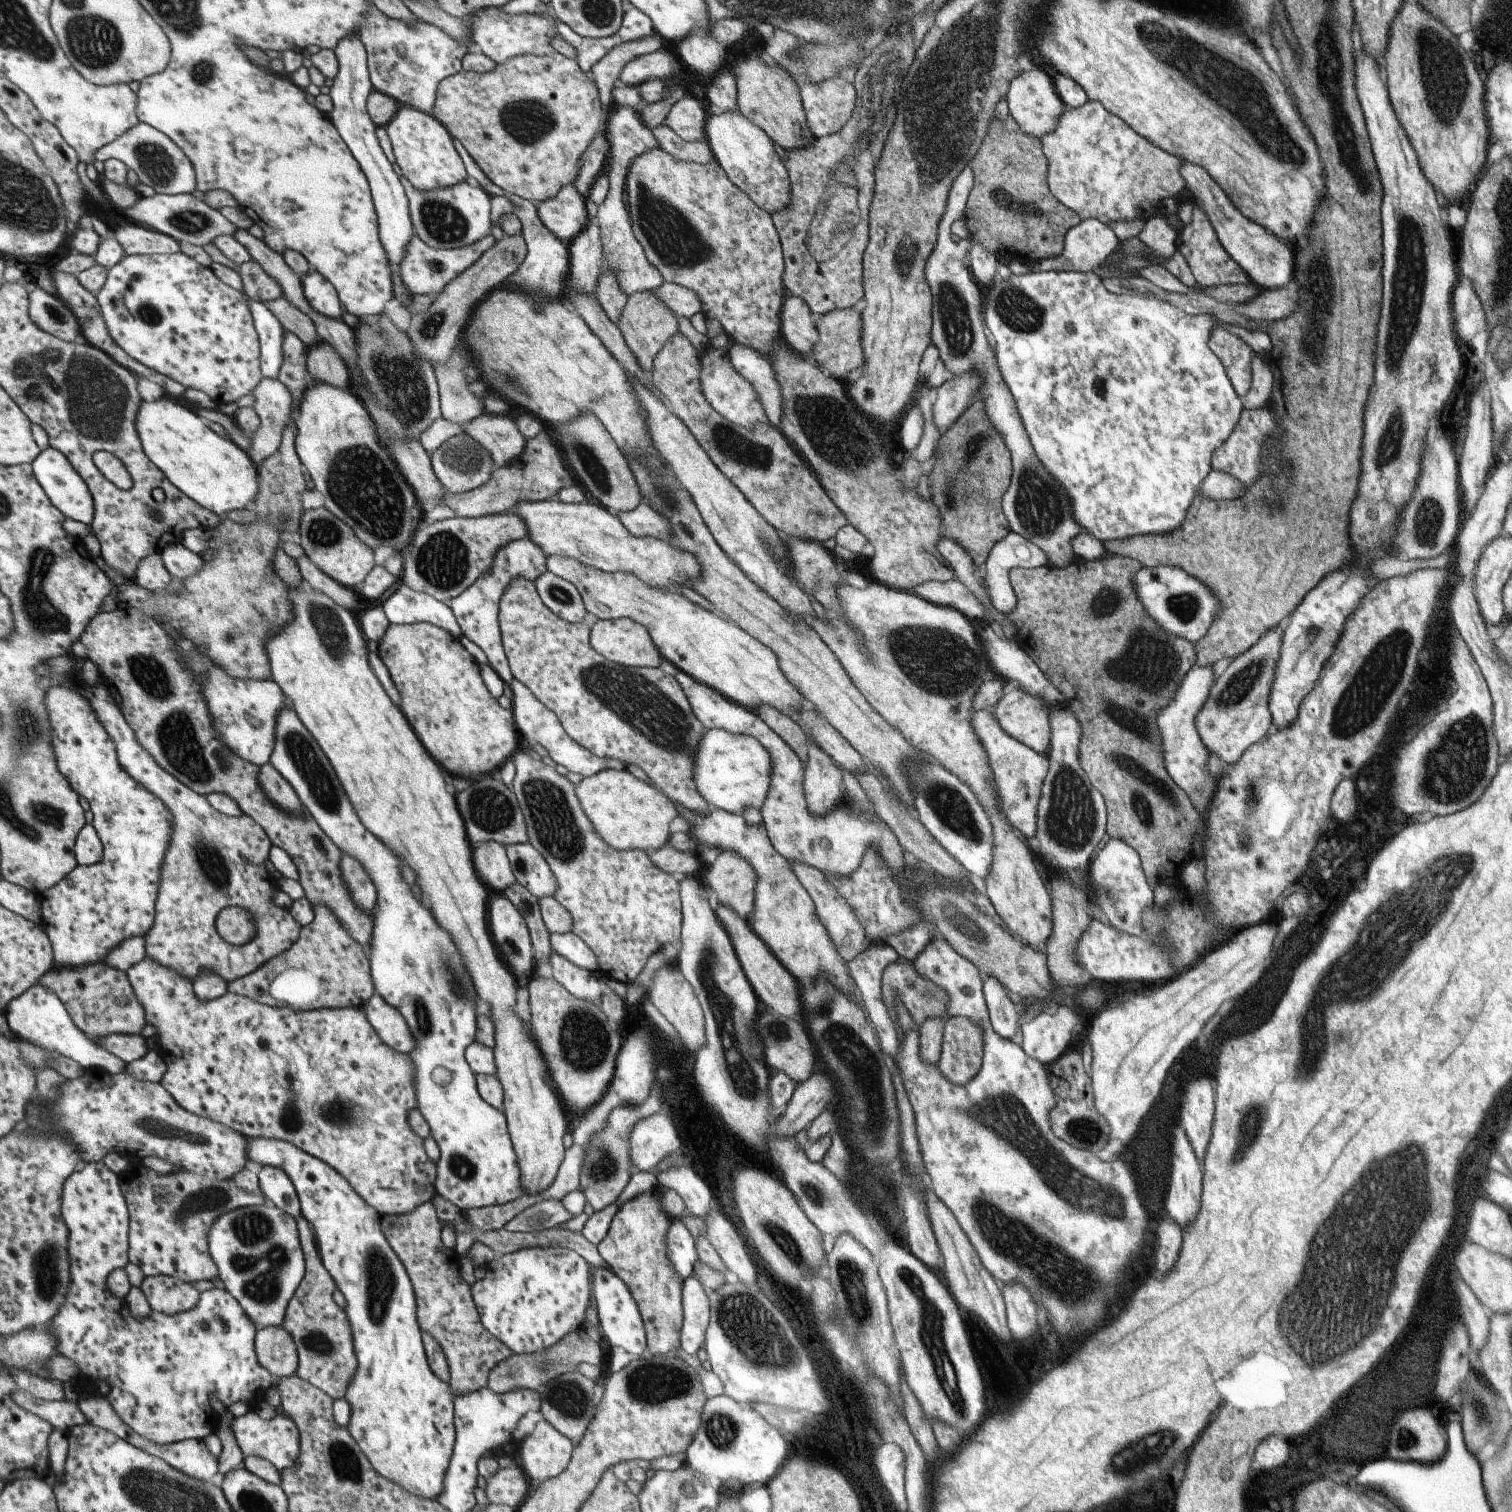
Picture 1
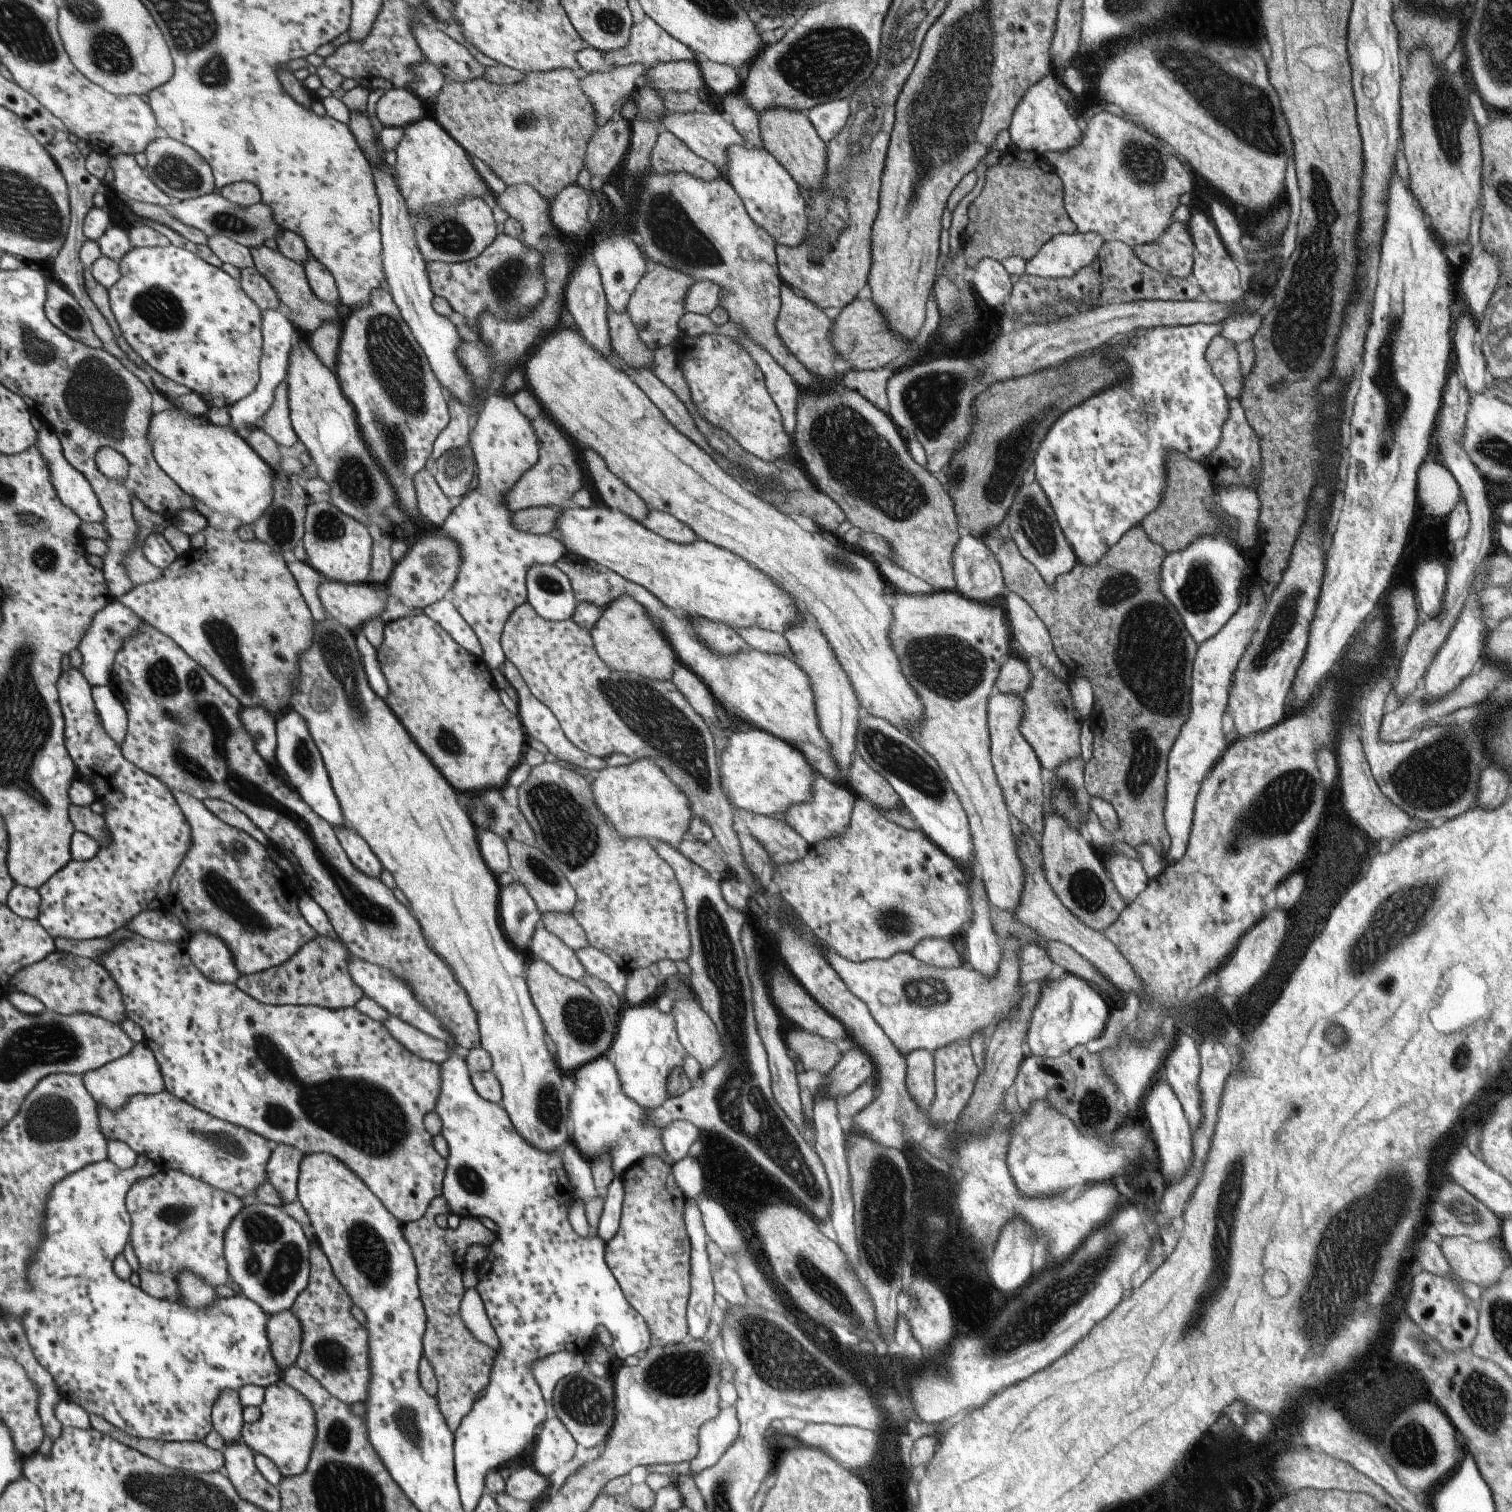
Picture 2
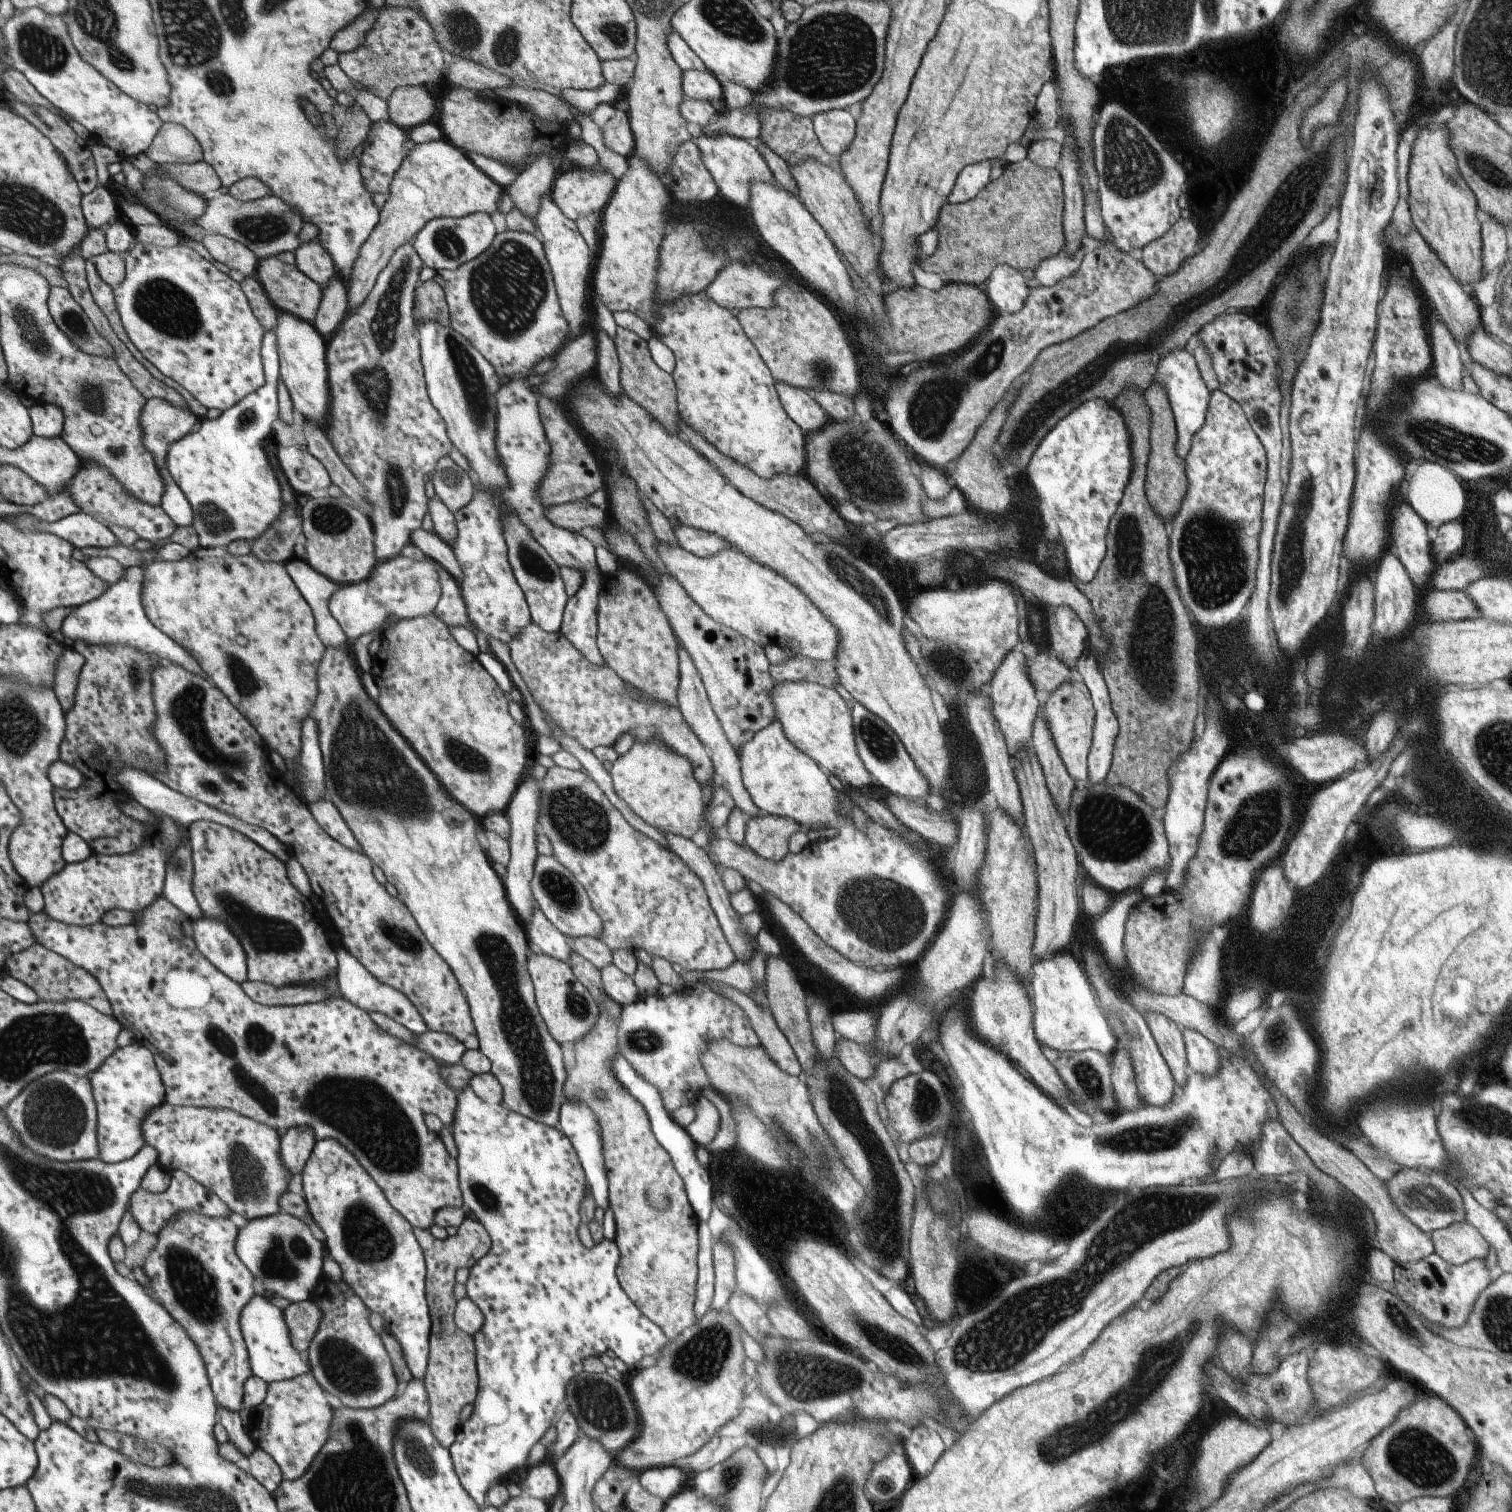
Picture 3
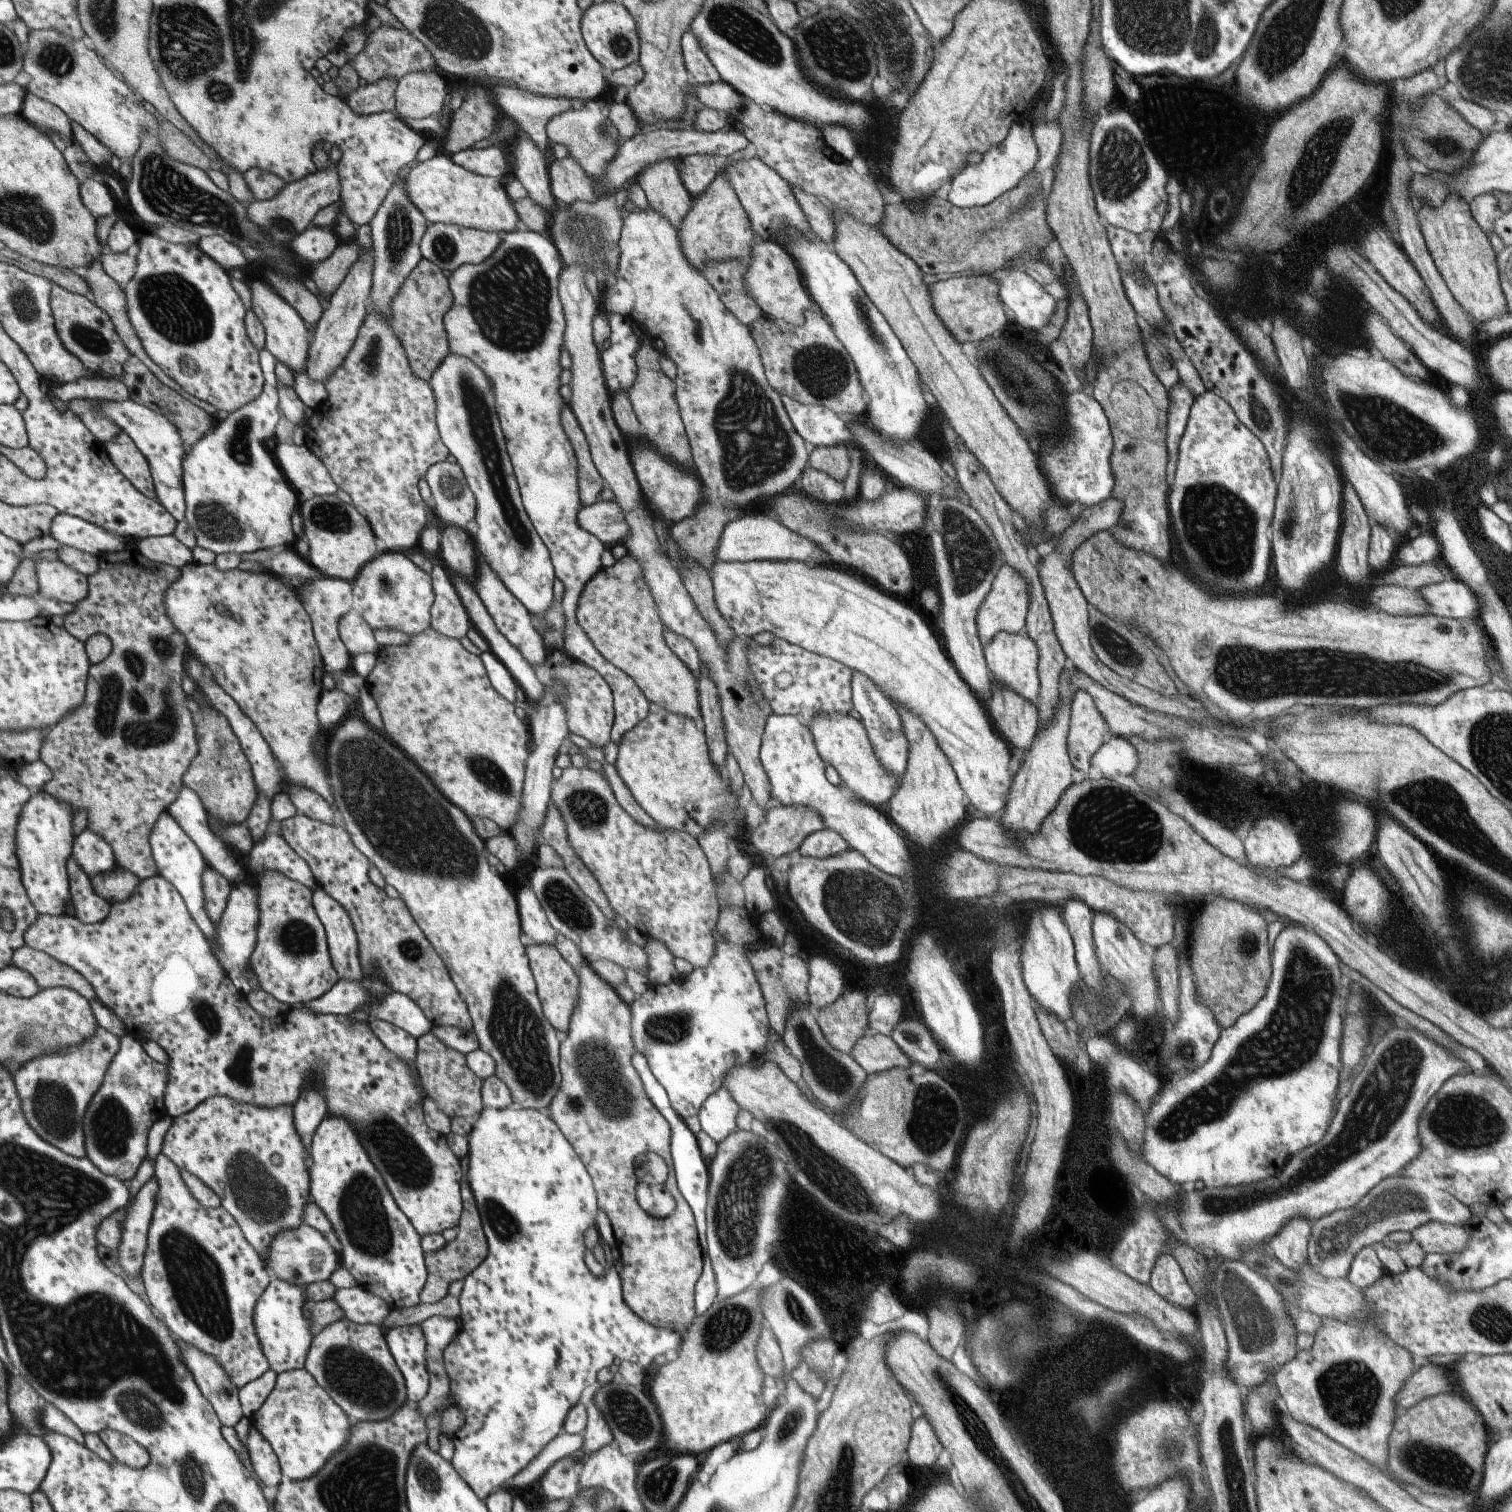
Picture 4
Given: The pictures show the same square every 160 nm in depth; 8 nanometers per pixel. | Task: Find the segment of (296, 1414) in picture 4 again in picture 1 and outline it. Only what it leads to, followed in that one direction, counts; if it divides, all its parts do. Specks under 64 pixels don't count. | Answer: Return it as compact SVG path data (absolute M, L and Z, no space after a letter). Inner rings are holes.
M281 1407L275 1408L276 1415L268 1420L261 1419L254 1411L237 1417L232 1423L236 1437L246 1457L260 1456L272 1462L281 1470L291 1469L300 1458L301 1436L298 1424Z

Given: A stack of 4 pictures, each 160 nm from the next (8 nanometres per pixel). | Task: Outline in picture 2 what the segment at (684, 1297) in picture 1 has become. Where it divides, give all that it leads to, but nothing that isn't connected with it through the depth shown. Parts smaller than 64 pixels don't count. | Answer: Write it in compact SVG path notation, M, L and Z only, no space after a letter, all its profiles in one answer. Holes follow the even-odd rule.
M685 1198L684 1200L684 1225L690 1242L690 1293L686 1304L687 1338L701 1339L710 1322L709 1314L711 1314L711 1306L714 1305L713 1294L715 1289L711 1279L712 1266L706 1251L709 1238L704 1230L700 1210L695 1199Z

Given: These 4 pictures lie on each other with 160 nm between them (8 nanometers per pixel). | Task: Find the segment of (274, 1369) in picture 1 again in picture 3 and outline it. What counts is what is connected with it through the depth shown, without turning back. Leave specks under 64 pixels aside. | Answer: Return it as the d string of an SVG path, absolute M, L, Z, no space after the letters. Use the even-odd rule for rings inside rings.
M312 1299L284 1304L284 1308L294 1345L303 1354L307 1354L312 1340L316 1338L317 1331L324 1322L323 1309Z

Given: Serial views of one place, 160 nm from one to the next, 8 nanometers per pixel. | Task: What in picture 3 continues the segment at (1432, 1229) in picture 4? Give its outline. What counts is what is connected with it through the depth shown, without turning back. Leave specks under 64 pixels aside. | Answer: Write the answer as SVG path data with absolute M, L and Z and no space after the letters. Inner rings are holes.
M1466 1220L1452 1222L1442 1229L1429 1232L1434 1253L1445 1262L1460 1265L1469 1259L1483 1259L1487 1254L1486 1240Z

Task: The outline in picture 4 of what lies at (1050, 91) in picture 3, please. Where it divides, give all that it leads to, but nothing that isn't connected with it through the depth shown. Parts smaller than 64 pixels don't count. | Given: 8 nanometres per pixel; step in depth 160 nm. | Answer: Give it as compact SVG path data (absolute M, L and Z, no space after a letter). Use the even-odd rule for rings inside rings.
M1030 120L1019 124L1013 123L1005 140L999 146L991 147L981 155L981 160L975 164L963 167L944 191L946 199L956 207L982 207L994 198L1011 190L1023 179L1037 162L1038 150L1032 137Z

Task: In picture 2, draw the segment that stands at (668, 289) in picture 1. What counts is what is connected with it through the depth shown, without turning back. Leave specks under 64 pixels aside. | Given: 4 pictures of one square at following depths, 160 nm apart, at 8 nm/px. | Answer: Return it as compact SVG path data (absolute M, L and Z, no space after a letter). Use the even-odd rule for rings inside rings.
M703 279L693 283L684 298L686 312L708 315L718 306L722 290L711 281Z

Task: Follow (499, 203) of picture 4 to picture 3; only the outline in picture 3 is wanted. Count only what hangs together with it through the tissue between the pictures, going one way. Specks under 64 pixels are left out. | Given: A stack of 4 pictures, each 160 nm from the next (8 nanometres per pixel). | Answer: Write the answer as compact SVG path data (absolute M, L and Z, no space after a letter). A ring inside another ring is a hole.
M446 138L437 142L417 144L409 152L394 176L390 194L380 212L380 222L367 242L361 247L352 275L347 280L348 311L351 316L371 294L379 275L388 266L393 254L406 242L413 241L416 234L433 219L451 217L463 219L466 216L499 210L504 190L497 181L488 177L453 142Z

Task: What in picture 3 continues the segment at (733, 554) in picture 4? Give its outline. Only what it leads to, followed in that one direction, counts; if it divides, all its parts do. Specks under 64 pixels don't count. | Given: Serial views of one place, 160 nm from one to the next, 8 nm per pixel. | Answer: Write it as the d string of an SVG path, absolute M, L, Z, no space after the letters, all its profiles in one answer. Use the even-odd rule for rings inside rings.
M672 526L672 529L676 536L676 544L698 557L710 557L716 552L733 549L722 536L712 532L686 526Z

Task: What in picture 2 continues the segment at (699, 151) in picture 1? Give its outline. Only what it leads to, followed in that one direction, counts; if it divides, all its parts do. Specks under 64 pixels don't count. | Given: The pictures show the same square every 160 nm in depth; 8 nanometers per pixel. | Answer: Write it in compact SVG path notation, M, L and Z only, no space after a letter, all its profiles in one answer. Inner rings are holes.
M660 130L649 157L650 168L658 175L683 173L709 182L719 176L719 170L698 157L684 142L669 131Z

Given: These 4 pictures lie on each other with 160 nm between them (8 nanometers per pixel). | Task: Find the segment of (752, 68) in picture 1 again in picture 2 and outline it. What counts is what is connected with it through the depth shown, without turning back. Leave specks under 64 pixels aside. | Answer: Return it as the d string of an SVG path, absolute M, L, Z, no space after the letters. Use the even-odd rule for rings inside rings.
M769 109L758 115L762 148L789 173L789 176L809 193L817 193L826 173L826 144L817 136L804 112Z

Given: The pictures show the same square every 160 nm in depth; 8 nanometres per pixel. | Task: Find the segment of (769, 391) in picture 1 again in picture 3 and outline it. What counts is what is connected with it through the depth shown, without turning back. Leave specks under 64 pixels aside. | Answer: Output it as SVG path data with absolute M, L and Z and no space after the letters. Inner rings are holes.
M775 382L775 386L781 406L803 434L816 433L830 422L830 416L815 402L809 392L785 383Z

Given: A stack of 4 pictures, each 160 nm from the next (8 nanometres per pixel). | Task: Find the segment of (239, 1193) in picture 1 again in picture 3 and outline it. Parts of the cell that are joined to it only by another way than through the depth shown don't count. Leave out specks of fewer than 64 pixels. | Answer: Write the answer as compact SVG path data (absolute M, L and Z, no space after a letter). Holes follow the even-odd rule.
M185 1171L172 1172L172 1182L169 1190L164 1193L155 1194L141 1187L132 1196L129 1209L131 1209L134 1217L140 1222L143 1230L155 1236L158 1236L158 1232L163 1227L166 1227L166 1224L179 1211L199 1211L208 1217L217 1218L233 1216L231 1207L224 1200L221 1200L217 1193L214 1193L212 1189L208 1189L204 1184L197 1182Z

